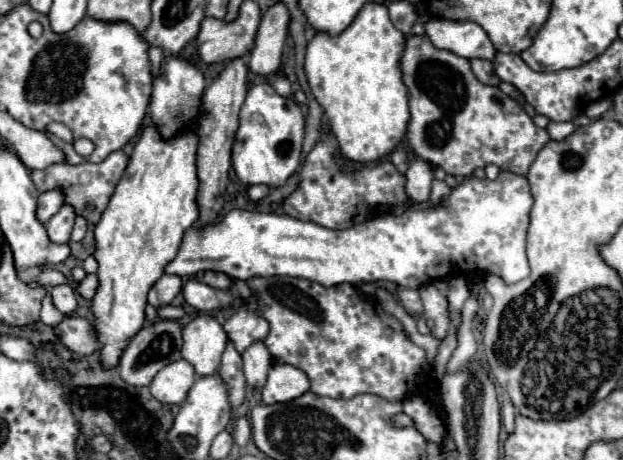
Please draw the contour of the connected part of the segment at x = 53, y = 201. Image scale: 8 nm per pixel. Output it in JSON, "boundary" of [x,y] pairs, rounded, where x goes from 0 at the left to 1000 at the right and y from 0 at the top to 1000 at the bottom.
{"boundary":[[[79,413],[69,417],[59,435],[59,478],[66,487],[79,483],[82,470],[88,470],[88,461],[95,461],[95,452],[101,448],[101,422],[98,413]]]}

